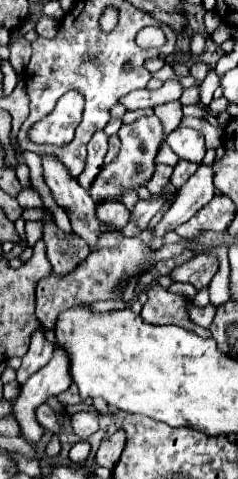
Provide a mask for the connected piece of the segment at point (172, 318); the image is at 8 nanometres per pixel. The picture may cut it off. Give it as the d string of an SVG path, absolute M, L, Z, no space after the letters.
M155 285L147 291L147 303L143 305L143 311L141 311L141 317L147 321L147 323L153 323L153 325L177 325L177 327L183 327L187 331L193 331L201 337L211 337L209 329L203 329L199 325L195 325L185 307L187 307L187 299L185 297L179 297L179 295L173 295L169 293L167 289Z

